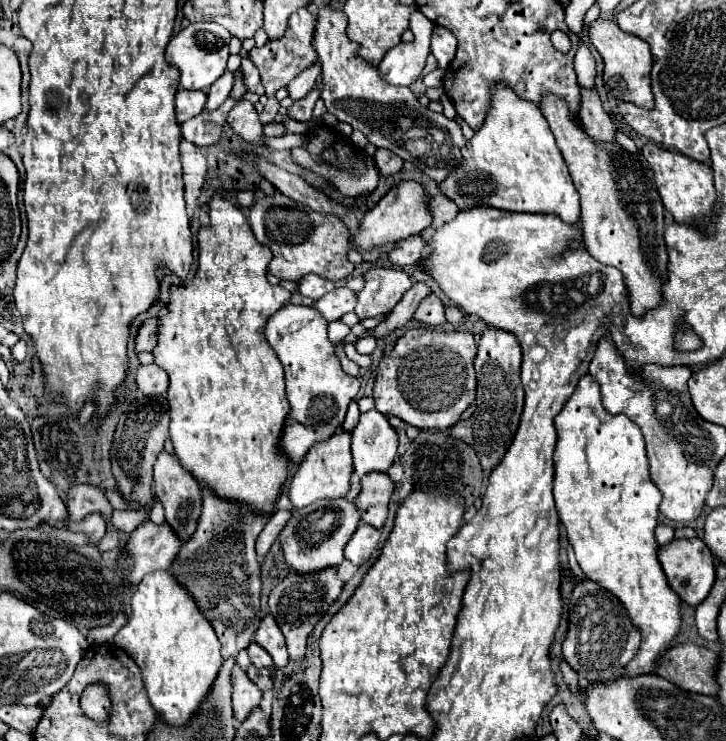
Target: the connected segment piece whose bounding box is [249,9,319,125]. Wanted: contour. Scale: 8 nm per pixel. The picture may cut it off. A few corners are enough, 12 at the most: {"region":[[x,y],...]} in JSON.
{"region":[[299,9],[281,39],[249,51],[268,101],[259,115],[272,123],[275,94],[319,61],[317,15]]}

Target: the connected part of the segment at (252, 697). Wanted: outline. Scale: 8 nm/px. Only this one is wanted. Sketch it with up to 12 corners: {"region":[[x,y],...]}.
{"region":[[233,667],[233,715],[243,721],[261,691],[241,667]]}

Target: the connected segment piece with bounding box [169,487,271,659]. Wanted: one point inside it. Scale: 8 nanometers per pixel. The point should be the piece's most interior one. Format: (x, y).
(218, 566)

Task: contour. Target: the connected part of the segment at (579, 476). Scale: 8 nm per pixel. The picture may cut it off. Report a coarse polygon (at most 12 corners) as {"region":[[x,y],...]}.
{"region":[[579,379],[555,417],[553,495],[589,579],[653,673],[681,625],[657,557],[641,429]]}

